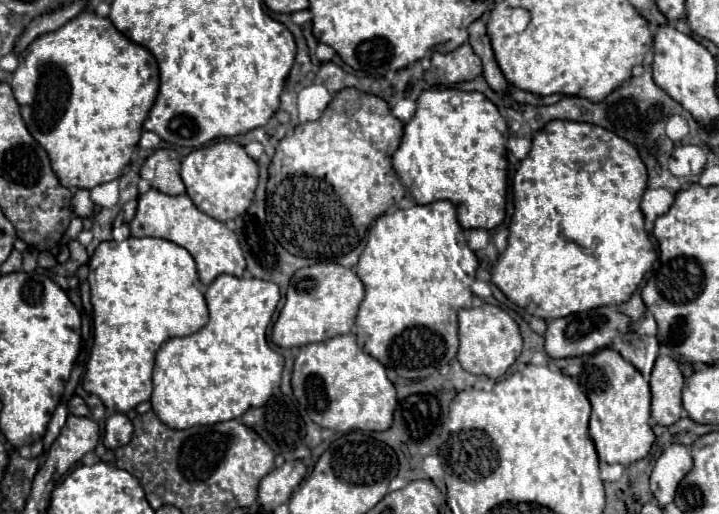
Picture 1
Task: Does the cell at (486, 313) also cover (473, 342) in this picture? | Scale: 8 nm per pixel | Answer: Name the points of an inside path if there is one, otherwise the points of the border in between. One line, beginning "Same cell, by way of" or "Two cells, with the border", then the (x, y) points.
Same cell, by way of (490, 326)

